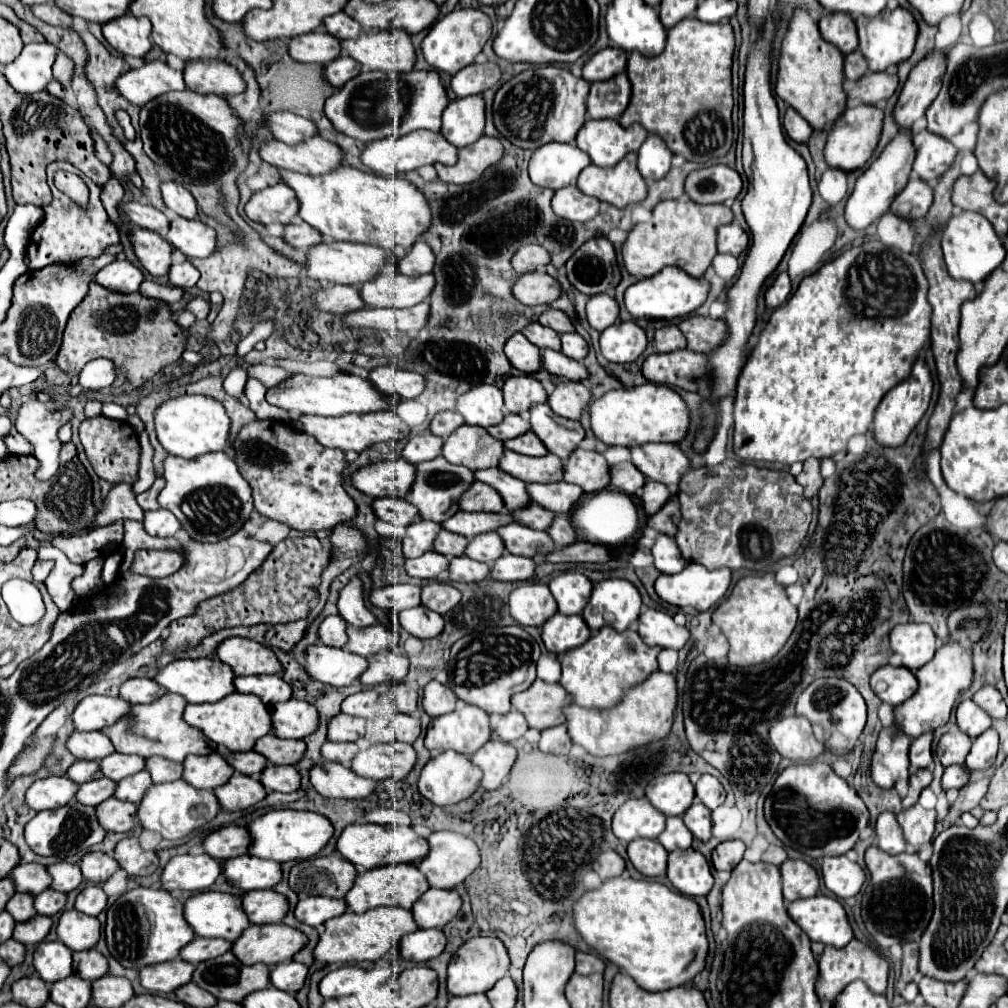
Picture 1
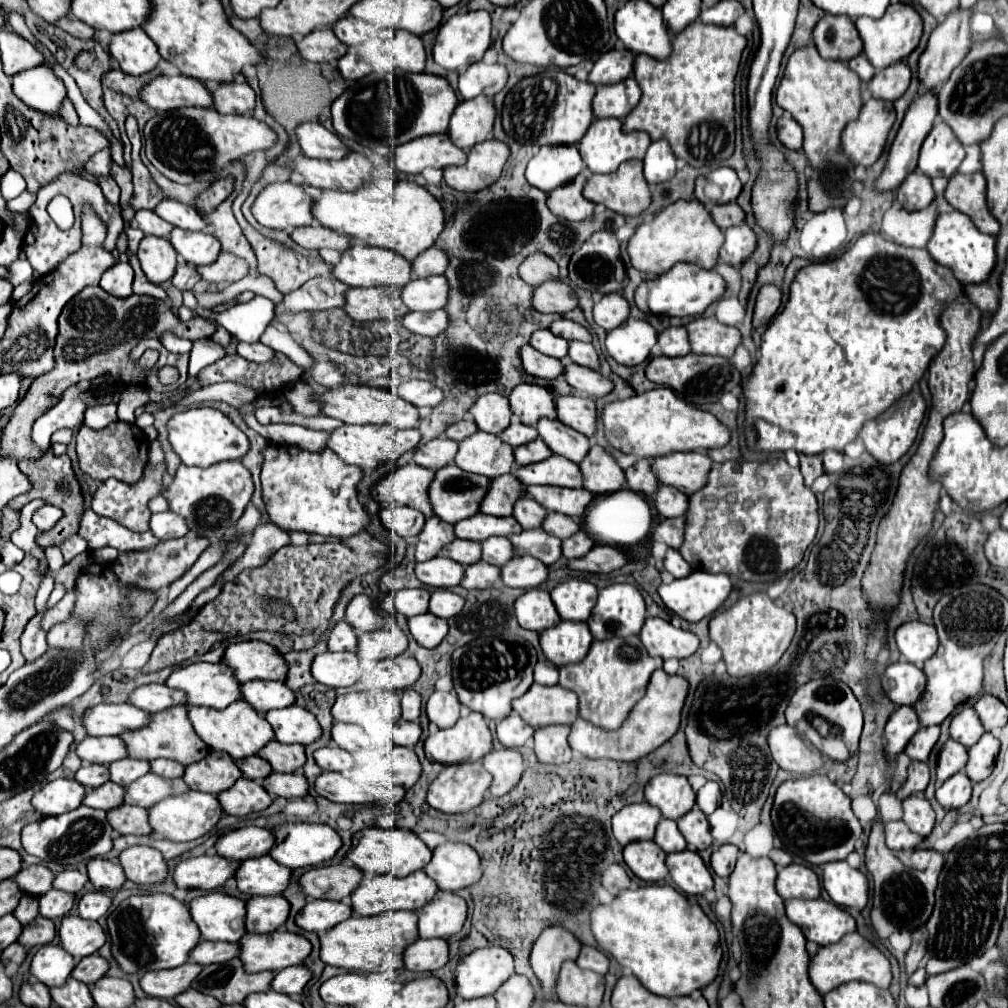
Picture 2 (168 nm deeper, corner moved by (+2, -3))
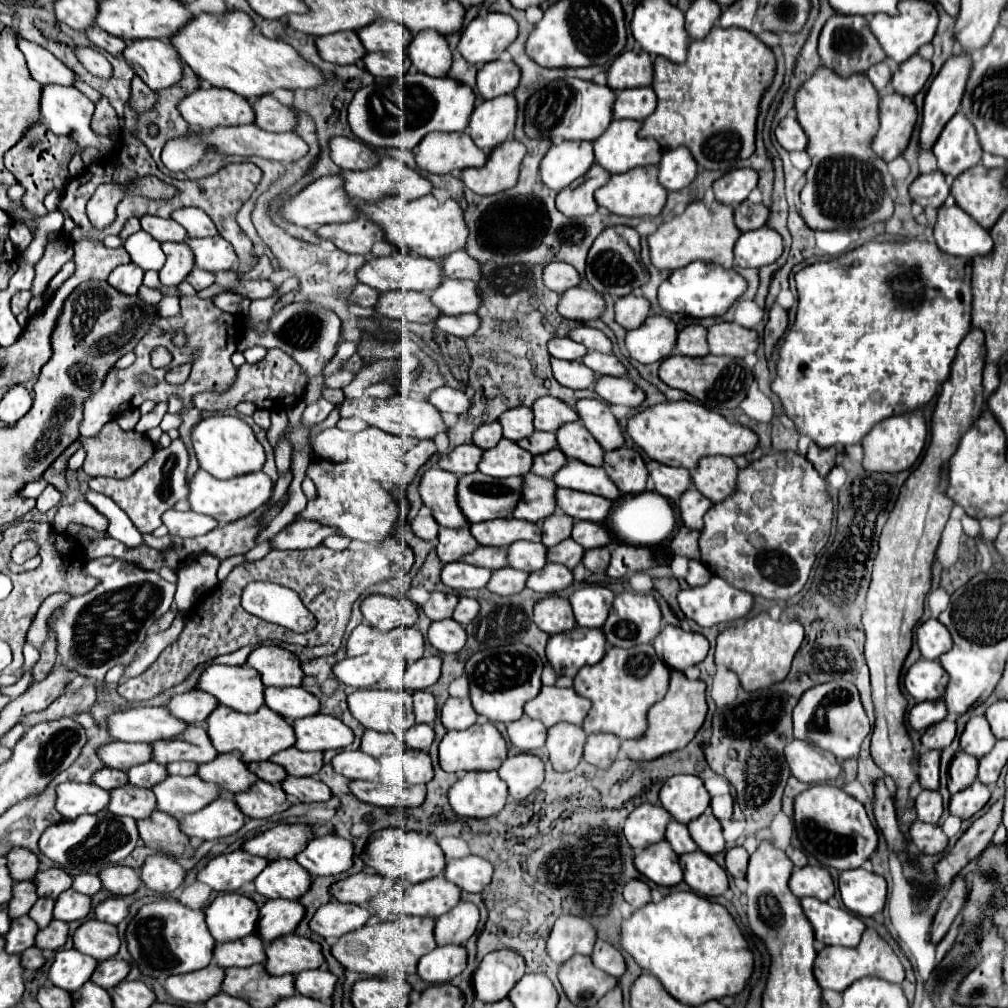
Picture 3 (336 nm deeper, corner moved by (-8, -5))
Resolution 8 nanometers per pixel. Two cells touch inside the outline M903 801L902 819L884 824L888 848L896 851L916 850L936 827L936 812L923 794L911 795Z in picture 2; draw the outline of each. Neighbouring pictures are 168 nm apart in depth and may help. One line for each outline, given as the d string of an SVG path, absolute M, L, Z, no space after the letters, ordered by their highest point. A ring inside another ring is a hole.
M923 794L911 795L903 801L903 823L907 824L912 832L924 838L933 834L933 826L936 827L936 812L931 803Z
M903 819L884 824L884 835L888 848L896 851L916 850L923 846L924 836L912 832Z

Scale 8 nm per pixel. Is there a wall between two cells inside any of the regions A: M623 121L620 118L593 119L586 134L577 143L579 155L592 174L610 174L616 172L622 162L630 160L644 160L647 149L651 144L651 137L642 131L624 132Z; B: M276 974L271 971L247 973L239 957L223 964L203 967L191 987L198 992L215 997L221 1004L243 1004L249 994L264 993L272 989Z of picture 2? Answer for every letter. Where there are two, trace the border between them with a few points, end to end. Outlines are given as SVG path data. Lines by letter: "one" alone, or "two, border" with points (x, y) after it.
A: one
B: one

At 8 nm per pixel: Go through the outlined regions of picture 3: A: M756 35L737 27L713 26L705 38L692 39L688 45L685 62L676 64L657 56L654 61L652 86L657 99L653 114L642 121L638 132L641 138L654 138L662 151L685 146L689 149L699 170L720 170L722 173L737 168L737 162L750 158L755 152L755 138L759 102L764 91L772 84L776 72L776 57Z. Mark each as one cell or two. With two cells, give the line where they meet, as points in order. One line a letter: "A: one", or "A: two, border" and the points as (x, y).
A: one

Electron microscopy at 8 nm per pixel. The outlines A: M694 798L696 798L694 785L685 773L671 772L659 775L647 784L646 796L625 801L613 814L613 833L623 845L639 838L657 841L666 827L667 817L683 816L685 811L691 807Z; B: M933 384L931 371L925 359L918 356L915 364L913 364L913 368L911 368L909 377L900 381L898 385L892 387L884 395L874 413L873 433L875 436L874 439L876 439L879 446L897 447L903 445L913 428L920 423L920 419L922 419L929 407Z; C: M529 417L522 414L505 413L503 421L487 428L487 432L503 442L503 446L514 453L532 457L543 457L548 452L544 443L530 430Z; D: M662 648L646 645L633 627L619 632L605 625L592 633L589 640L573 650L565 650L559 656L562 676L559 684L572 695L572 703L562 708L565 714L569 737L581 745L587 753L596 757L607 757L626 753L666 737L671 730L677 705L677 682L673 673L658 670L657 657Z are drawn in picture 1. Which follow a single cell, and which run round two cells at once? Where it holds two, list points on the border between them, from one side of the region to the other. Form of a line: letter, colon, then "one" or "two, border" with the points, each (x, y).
A: two, border (646, 796), (659, 811), (667, 816)
B: one
C: two, border (529, 430), (527, 429), (518, 436), (512, 436), (502, 441)
D: two, border (657, 670), (640, 683), (628, 687), (621, 699), (609, 708), (586, 707), (572, 702)

